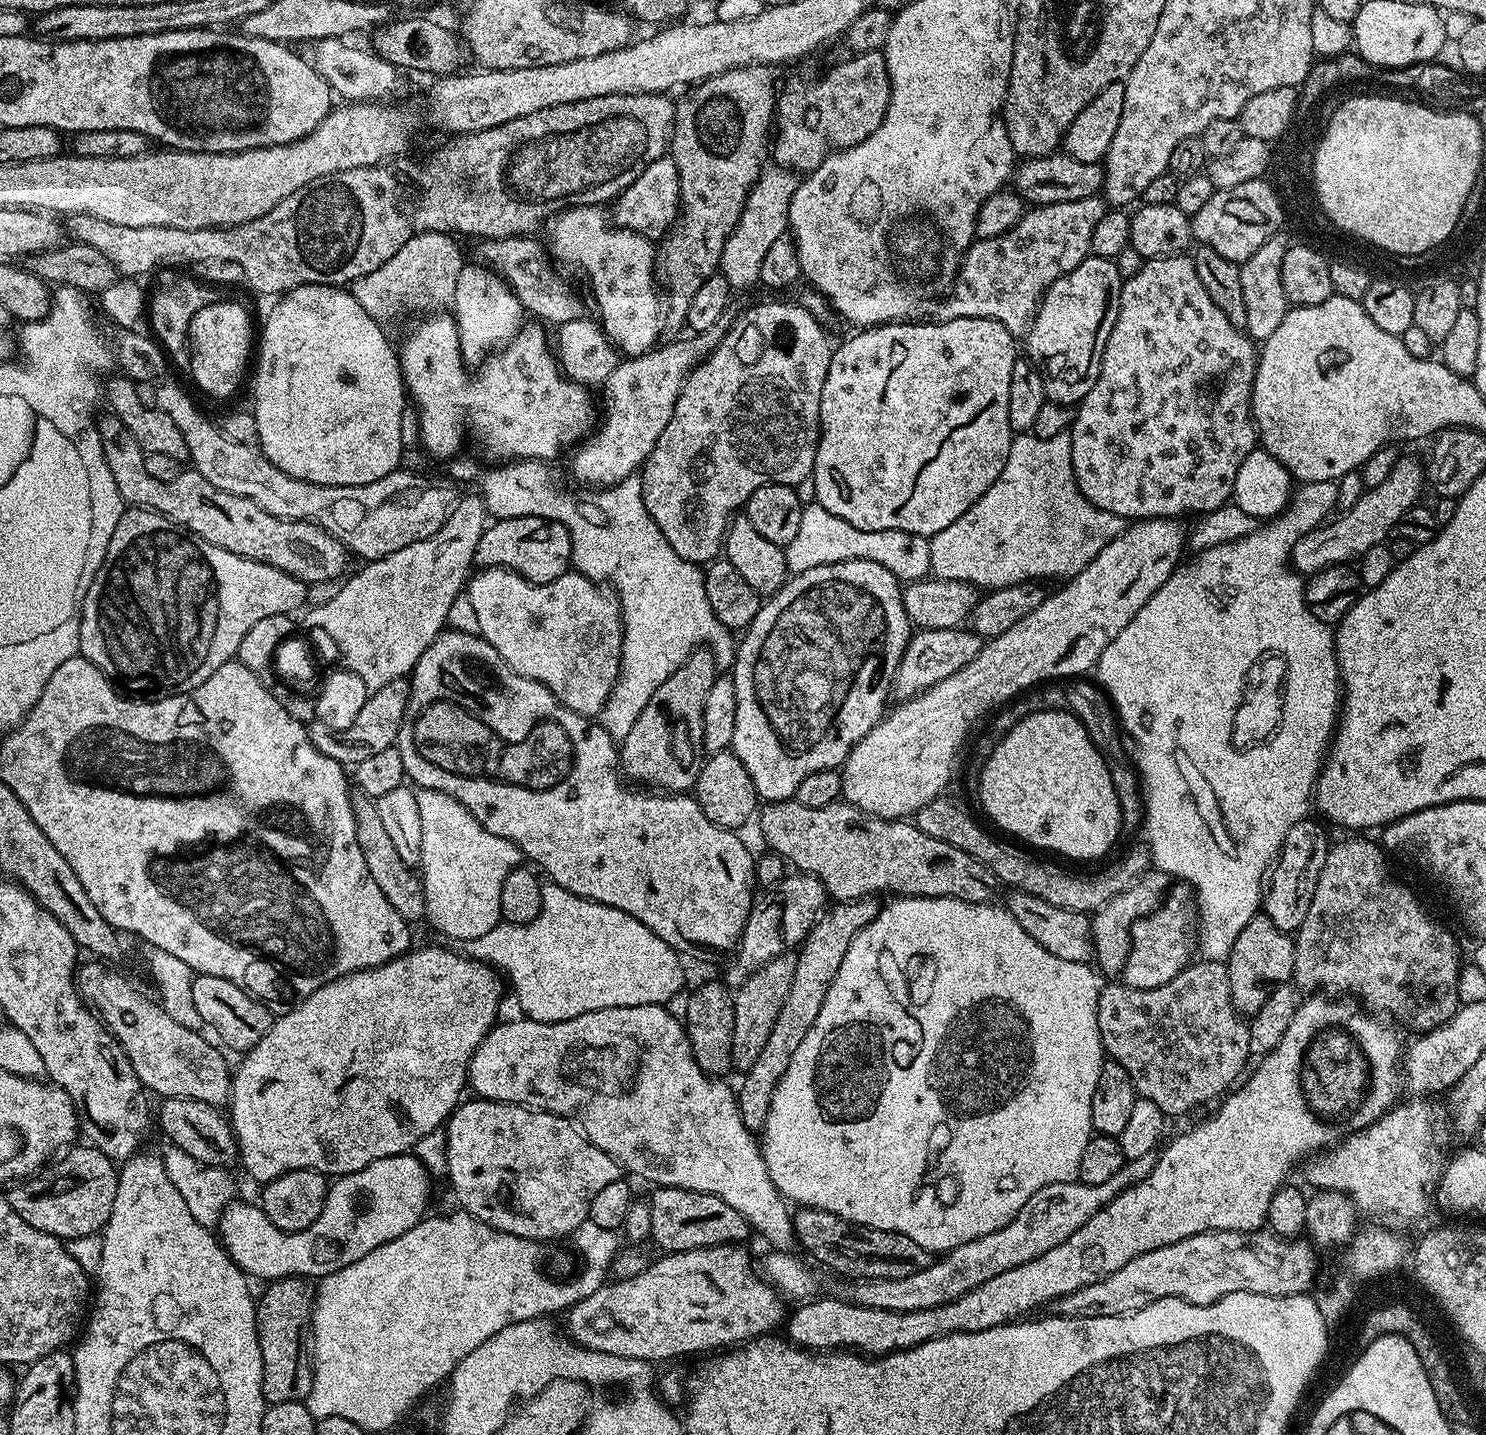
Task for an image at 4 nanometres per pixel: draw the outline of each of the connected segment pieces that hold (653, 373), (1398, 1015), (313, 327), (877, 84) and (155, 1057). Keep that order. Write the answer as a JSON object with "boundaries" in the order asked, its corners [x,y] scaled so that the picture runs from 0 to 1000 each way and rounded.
{"boundaries":[[[[486,220],[483,222],[483,224],[480,224],[480,227],[478,227],[478,230],[472,230],[464,233],[464,237],[455,237],[453,240],[448,240],[448,243],[442,241],[431,248],[423,248],[415,253],[410,263],[405,268],[406,291],[404,293],[403,291],[400,300],[384,316],[386,316],[385,332],[390,337],[388,338],[398,339],[399,341],[409,340],[433,326],[433,320],[437,316],[437,314],[440,314],[440,308],[443,308],[445,300],[448,300],[448,294],[451,294],[454,289],[454,283],[456,280],[456,275],[462,263],[466,260],[466,256],[471,254],[472,251],[476,251],[480,244],[484,241],[485,236],[487,235],[491,228],[491,221]]],[[[902,585],[900,588],[898,586],[894,590],[892,595],[892,603],[890,603],[890,609],[887,610],[887,617],[884,620],[884,626],[882,629],[882,634],[879,634],[879,640],[876,643],[876,645],[871,650],[872,659],[872,670],[869,677],[871,685],[873,689],[880,693],[885,692],[886,690],[891,693],[904,693],[902,691],[908,691],[910,693],[908,695],[912,695],[919,703],[923,704],[926,707],[931,707],[932,709],[937,708],[937,709],[934,709],[939,711],[940,714],[945,714],[946,716],[951,716],[953,721],[965,718],[965,717],[974,713],[983,702],[983,698],[981,695],[981,679],[984,674],[983,658],[977,653],[976,647],[971,647],[970,645],[961,641],[958,631],[953,630],[952,623],[946,617],[941,616],[937,611],[937,608],[934,606],[933,598],[935,599],[935,597],[933,596],[932,592],[927,586],[926,588],[923,585]]],[[[225,198],[201,199],[198,202],[190,204],[184,212],[186,213],[181,216],[180,221],[178,223],[178,229],[176,231],[174,229],[174,245],[171,248],[172,263],[170,265],[168,286],[172,291],[172,306],[175,314],[178,316],[179,320],[184,322],[184,325],[187,325],[187,328],[195,330],[195,333],[201,333],[217,339],[246,339],[249,336],[254,336],[254,333],[260,333],[260,330],[267,328],[270,325],[269,317],[273,314],[273,310],[271,305],[273,289],[273,285],[272,285],[273,271],[267,243],[265,240],[264,243],[260,233],[256,229],[258,228],[251,220],[246,219],[246,216],[244,216],[244,213],[234,200]]],[[[594,36],[577,36],[571,38],[571,42],[561,46],[555,50],[547,59],[541,56],[533,56],[530,62],[524,65],[521,82],[521,94],[518,98],[518,109],[522,111],[526,118],[532,118],[536,121],[547,120],[557,109],[569,103],[577,102],[577,99],[583,99],[588,91],[595,84],[598,76],[598,69],[600,61],[598,56],[598,49]]],[[[62,671],[65,672],[59,672],[57,675],[56,672],[53,675],[52,688],[58,695],[59,699],[72,714],[73,718],[77,721],[77,723],[81,727],[82,732],[85,732],[95,756],[100,762],[106,761],[108,765],[119,764],[126,767],[135,767],[146,771],[153,770],[156,763],[157,747],[155,741],[153,744],[153,739],[150,736],[151,734],[142,724],[140,725],[139,723],[135,722],[137,721],[133,717],[126,716],[121,714],[120,712],[117,712],[117,709],[114,709],[114,707],[112,707],[112,704],[104,696],[99,697],[85,681],[80,680],[78,677],[70,677],[71,672],[69,671]]]]}

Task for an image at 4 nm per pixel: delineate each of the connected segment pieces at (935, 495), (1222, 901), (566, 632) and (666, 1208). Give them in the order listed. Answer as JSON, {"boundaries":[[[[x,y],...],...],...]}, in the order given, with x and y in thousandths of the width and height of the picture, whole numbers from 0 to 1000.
{"boundaries":[[[[642,222],[641,223],[630,223],[627,224],[627,226],[614,225],[616,224],[591,226],[588,229],[577,231],[575,232],[577,234],[573,234],[571,237],[568,237],[566,240],[562,240],[559,249],[559,258],[556,258],[556,266],[553,269],[552,307],[549,311],[546,332],[548,334],[548,341],[549,342],[548,351],[553,352],[556,355],[559,355],[559,358],[567,361],[567,364],[572,364],[572,367],[577,367],[577,369],[607,369],[612,372],[627,375],[631,374],[634,369],[637,369],[637,367],[639,367],[639,364],[647,361],[647,358],[650,358],[650,355],[653,355],[653,353],[655,353],[655,350],[658,350],[658,347],[661,347],[661,344],[664,344],[664,341],[672,333],[672,330],[674,330],[674,325],[677,325],[677,316],[680,316],[680,308],[682,303],[680,297],[680,258],[682,258],[682,252],[685,250],[685,245],[684,245],[684,238],[680,233],[680,230],[677,227],[674,227],[674,224],[669,224],[666,222]]],[[[898,334],[882,336],[873,339],[869,344],[869,351],[861,359],[843,367],[841,372],[830,378],[810,383],[806,387],[808,387],[806,390],[792,395],[791,398],[787,400],[787,403],[785,403],[783,408],[773,417],[771,422],[769,422],[769,425],[766,425],[766,428],[760,431],[760,433],[754,440],[752,445],[750,445],[750,447],[747,447],[744,453],[742,453],[740,461],[736,466],[737,473],[745,482],[756,509],[760,516],[762,512],[762,516],[767,523],[767,528],[764,528],[763,532],[766,536],[770,559],[769,580],[769,582],[773,582],[771,588],[774,592],[775,600],[781,608],[787,608],[787,610],[791,610],[789,612],[803,620],[808,640],[806,663],[811,669],[823,670],[830,659],[830,654],[833,654],[836,645],[838,645],[838,643],[841,643],[841,640],[844,640],[849,635],[849,620],[852,615],[853,606],[861,594],[863,587],[865,587],[868,576],[871,576],[875,571],[881,571],[882,564],[884,560],[886,544],[895,523],[896,514],[903,495],[902,460],[899,457],[897,438],[884,431],[880,420],[878,418],[878,402],[868,392],[871,378],[873,378],[875,374],[882,371],[884,368],[889,367],[897,359],[896,357],[898,357],[901,350],[900,340]]],[[[326,396],[316,403],[314,415],[322,428],[323,443],[332,450],[332,453],[335,453],[335,456],[338,456],[346,468],[367,478],[384,495],[401,500],[415,477],[417,469],[417,454],[420,449],[417,420],[414,415],[406,411],[402,405],[387,397],[380,399],[373,406],[358,407],[344,396]]],[[[442,827],[437,833],[439,840],[439,863],[445,873],[461,872],[468,870],[479,870],[482,867],[498,867],[505,856],[502,849],[486,835],[474,831],[465,831],[461,828]]]]}

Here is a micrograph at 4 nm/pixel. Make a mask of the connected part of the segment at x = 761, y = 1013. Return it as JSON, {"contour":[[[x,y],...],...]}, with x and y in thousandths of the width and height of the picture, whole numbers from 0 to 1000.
{"contour":[[[528,663],[517,669],[509,677],[505,677],[501,685],[495,689],[494,698],[494,726],[493,727],[493,744],[502,746],[507,743],[510,734],[513,734],[513,729],[515,729],[515,723],[518,723],[518,718],[521,718],[521,712],[524,712],[524,707],[526,704],[526,698],[534,684],[534,673],[536,663]]]}

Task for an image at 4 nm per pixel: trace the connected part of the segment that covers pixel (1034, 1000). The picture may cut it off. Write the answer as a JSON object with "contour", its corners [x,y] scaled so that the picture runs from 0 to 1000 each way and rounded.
{"contour":[[[614,624],[603,626],[601,628],[601,630],[596,629],[592,636],[579,649],[576,650],[575,656],[572,656],[572,662],[569,662],[569,668],[567,668],[567,673],[564,673],[564,679],[561,679],[561,684],[556,693],[556,698],[553,698],[553,704],[550,704],[550,709],[548,709],[548,715],[545,715],[545,718],[542,720],[542,723],[540,723],[537,732],[534,732],[534,737],[532,737],[532,743],[529,743],[529,748],[526,748],[521,760],[521,765],[518,765],[515,782],[513,787],[513,802],[521,826],[526,833],[534,840],[559,843],[559,846],[564,846],[575,853],[582,853],[591,857],[602,857],[604,860],[610,860],[610,863],[615,863],[615,866],[618,866],[618,868],[620,868],[624,872],[635,874],[655,863],[661,863],[661,860],[669,860],[669,857],[674,857],[674,854],[679,853],[685,846],[685,843],[690,840],[693,834],[701,829],[701,826],[707,826],[709,824],[720,824],[726,820],[728,801],[731,801],[731,796],[736,790],[734,768],[736,765],[736,757],[744,738],[743,727],[740,725],[739,716],[739,698],[742,686],[741,684],[738,684],[738,678],[735,678],[732,672],[717,670],[715,668],[707,665],[707,662],[699,659],[699,656],[696,656],[696,654],[693,654],[693,651],[690,651],[690,648],[685,645],[678,632],[668,633],[667,629],[653,630],[641,627],[640,624]]]}

